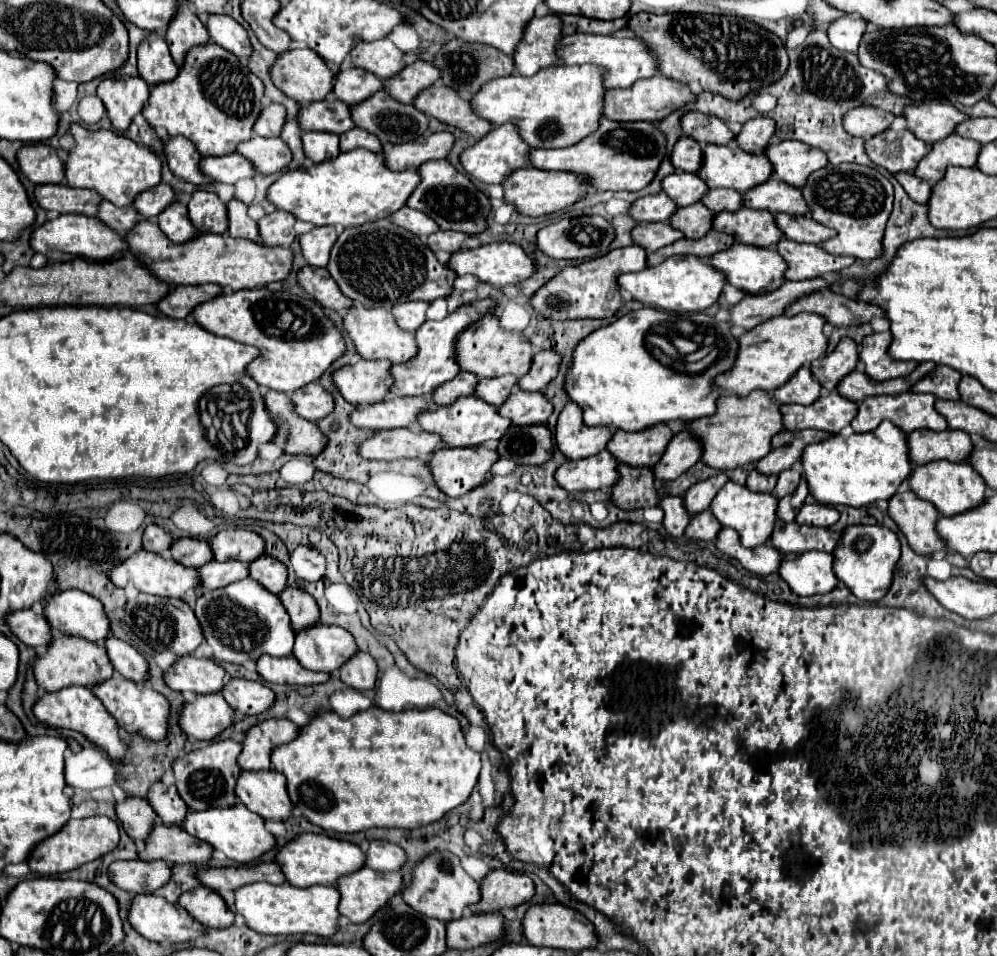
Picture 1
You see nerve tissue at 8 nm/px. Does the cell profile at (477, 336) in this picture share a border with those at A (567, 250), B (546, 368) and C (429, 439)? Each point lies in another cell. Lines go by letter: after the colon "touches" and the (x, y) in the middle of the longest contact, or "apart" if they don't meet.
A: apart
B: touches (529, 367)
C: apart

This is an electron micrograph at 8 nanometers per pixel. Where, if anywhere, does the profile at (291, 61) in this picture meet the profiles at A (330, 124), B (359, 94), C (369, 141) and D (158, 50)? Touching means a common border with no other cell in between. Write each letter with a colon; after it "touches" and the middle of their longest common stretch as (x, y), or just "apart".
A: touches (315, 101)
B: touches (333, 83)
C: apart
D: apart

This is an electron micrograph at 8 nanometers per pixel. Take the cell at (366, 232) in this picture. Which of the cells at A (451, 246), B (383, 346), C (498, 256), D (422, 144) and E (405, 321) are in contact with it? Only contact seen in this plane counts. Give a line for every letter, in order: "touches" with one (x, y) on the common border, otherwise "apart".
A: touches (430, 248)
B: touches (371, 307)
C: touches (450, 268)
D: apart
E: touches (409, 300)

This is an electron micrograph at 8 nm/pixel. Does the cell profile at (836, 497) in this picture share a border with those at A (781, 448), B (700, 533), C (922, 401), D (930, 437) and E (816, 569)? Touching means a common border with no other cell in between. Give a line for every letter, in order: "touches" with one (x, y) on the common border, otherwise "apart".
A: touches (812, 443)
B: apart
C: touches (881, 423)
D: touches (908, 451)
E: apart

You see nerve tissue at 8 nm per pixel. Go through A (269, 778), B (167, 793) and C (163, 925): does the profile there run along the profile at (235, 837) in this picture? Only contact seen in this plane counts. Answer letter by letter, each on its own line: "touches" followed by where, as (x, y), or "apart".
A: touches (252, 810)
B: touches (184, 818)
C: apart

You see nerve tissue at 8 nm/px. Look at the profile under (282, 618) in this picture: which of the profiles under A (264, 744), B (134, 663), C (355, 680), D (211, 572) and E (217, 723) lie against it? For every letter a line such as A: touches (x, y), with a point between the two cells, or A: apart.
A: apart
B: apart
C: apart
D: touches (226, 585)
E: apart

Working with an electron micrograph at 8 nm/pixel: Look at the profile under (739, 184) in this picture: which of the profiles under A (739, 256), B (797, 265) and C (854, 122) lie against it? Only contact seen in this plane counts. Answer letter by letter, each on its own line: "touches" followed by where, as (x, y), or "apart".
A: apart
B: apart
C: apart

